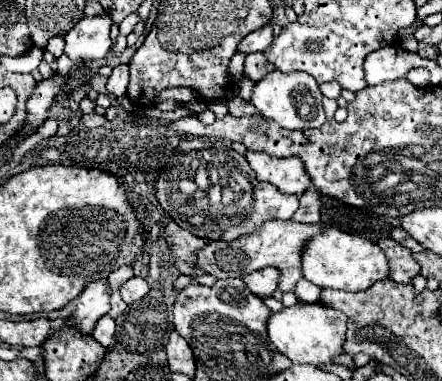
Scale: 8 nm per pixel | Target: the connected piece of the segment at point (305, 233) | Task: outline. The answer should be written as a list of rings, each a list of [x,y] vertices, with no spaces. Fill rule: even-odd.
[[[266,221],[262,227],[252,231],[250,235],[242,235],[230,243],[226,241],[206,241],[206,247],[196,253],[196,265],[204,269],[208,275],[216,279],[226,277],[244,277],[252,271],[258,271],[262,267],[276,267],[282,271],[282,291],[294,291],[294,285],[298,279],[302,279],[300,271],[300,255],[302,247],[306,245],[306,239],[310,235],[316,235],[322,231],[322,223],[306,225],[296,221]]]

